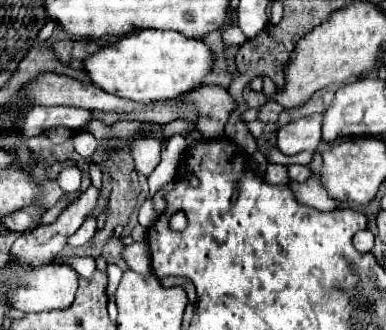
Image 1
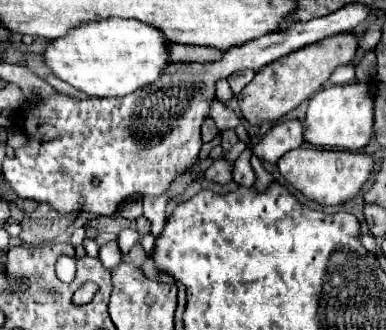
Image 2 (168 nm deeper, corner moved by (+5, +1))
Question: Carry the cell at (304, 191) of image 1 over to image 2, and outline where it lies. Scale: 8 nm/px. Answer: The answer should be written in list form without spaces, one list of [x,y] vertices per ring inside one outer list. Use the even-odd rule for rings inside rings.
[[[247,148],[234,163],[233,180],[247,188],[252,187],[256,181],[252,168],[248,166],[251,156],[252,153]]]

